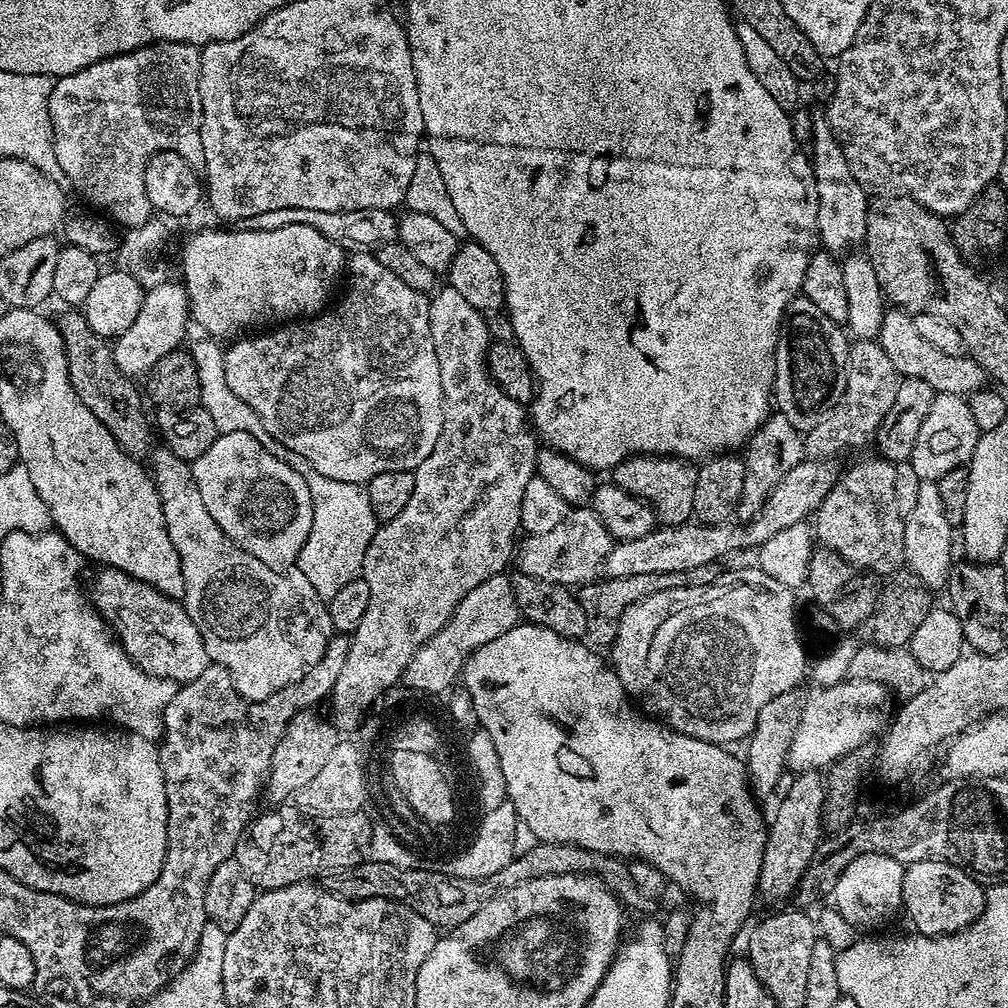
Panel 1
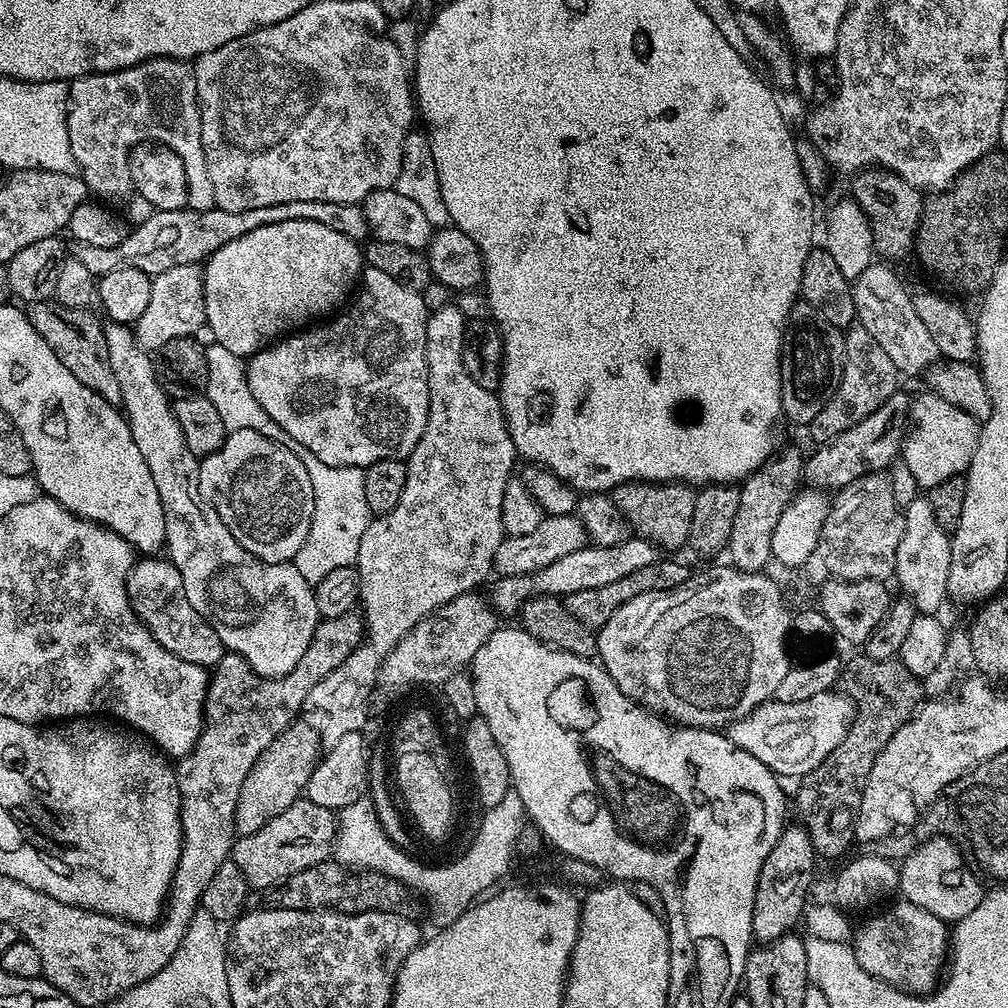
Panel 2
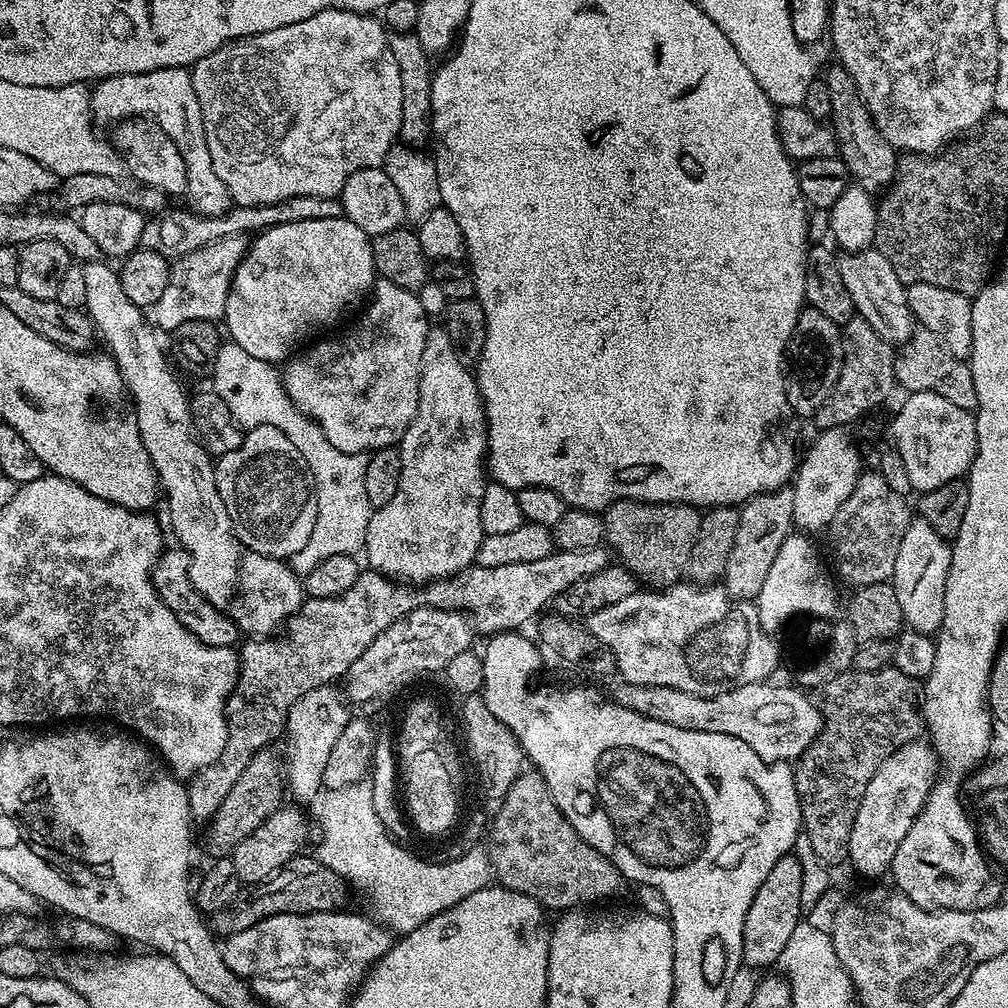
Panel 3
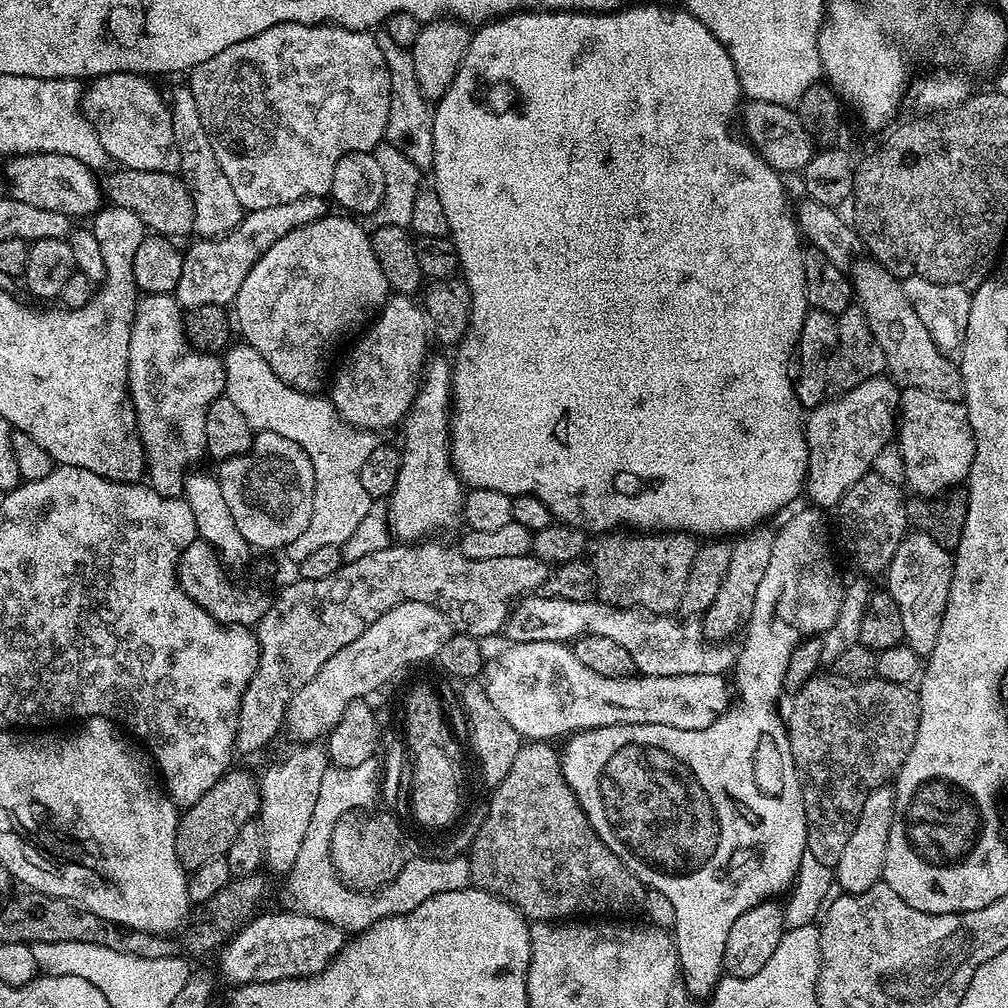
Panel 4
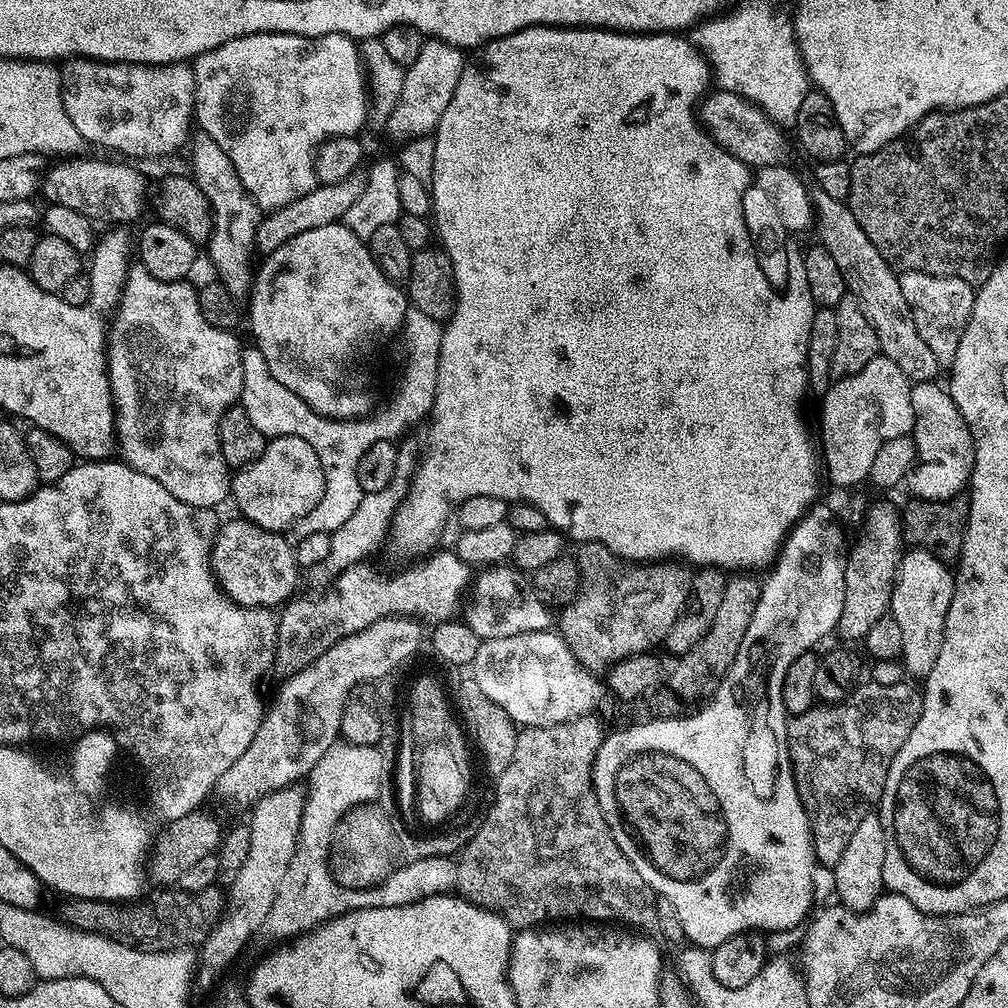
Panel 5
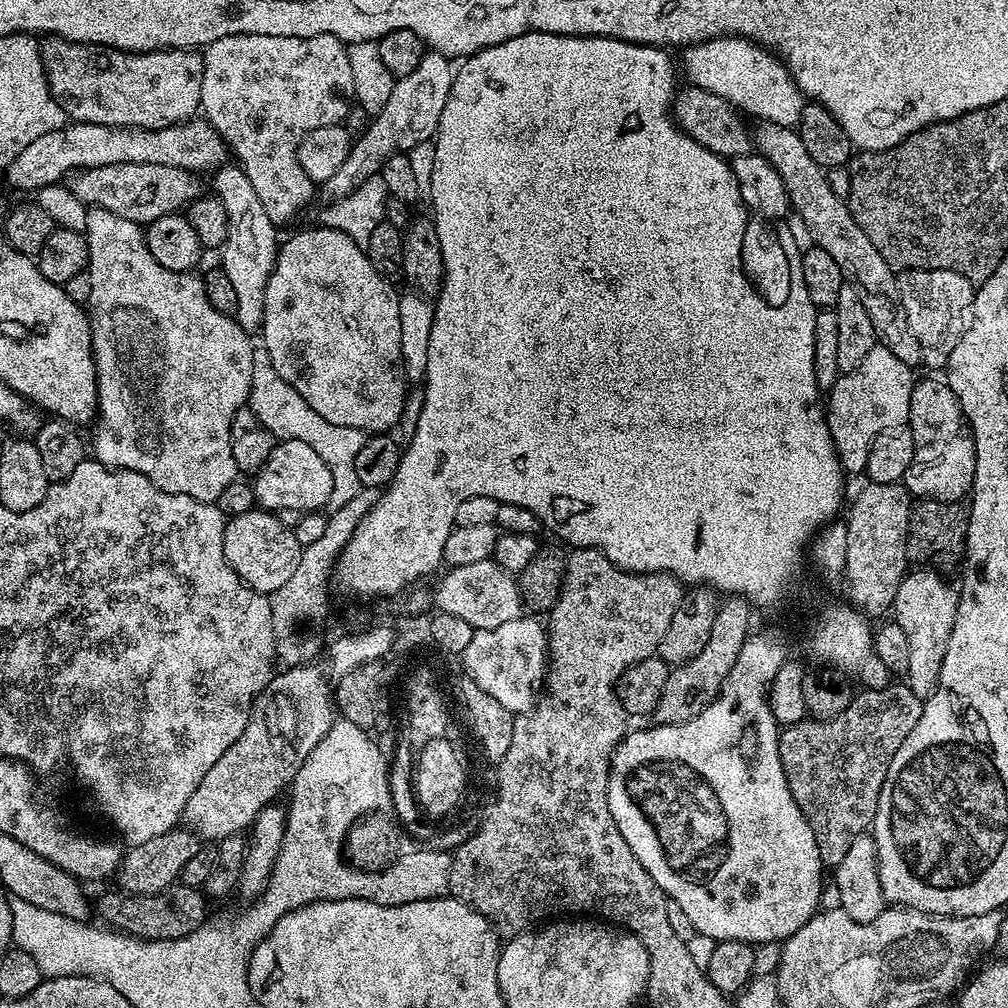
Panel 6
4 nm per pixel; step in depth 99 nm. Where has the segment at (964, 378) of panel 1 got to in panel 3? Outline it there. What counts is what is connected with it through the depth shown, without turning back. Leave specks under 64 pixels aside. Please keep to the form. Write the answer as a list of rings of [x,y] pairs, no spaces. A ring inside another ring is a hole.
[[[876,247],[864,248],[860,252],[849,252],[839,257],[842,282],[850,290],[850,298],[856,307],[855,315],[866,318],[882,339],[899,346],[912,337],[914,317],[907,300],[907,287],[898,278],[894,266]]]

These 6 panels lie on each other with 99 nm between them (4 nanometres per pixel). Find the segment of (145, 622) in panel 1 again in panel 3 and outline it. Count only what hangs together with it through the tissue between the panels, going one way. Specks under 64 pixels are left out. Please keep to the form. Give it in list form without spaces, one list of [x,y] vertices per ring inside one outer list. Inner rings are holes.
[[[179,546],[171,548],[160,553],[158,562],[154,566],[152,571],[154,590],[160,595],[162,602],[166,602],[166,606],[170,606],[170,610],[176,615],[178,622],[182,622],[182,626],[186,630],[190,630],[190,634],[194,634],[194,638],[206,642],[206,646],[233,647],[237,643],[235,640],[241,639],[240,629],[229,616],[219,612],[214,606],[210,606],[210,602],[206,602],[206,598],[190,582],[192,563],[188,557],[188,551]]]

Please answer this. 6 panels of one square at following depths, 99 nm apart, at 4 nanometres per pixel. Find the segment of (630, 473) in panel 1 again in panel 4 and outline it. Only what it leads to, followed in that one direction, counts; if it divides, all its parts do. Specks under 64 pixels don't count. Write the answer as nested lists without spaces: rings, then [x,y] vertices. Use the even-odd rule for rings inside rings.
[[[616,530],[611,534],[597,535],[586,552],[596,575],[597,593],[603,603],[649,614],[672,614],[682,602],[697,547],[697,537],[687,532],[652,530],[641,534],[636,530]]]

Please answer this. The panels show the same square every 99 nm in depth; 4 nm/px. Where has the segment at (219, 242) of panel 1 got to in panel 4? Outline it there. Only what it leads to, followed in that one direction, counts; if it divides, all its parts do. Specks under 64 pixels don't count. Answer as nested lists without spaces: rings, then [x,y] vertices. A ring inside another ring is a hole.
[[[327,214],[274,242],[274,246],[249,270],[234,301],[234,324],[239,335],[240,332],[244,335],[241,336],[243,343],[258,350],[258,354],[270,362],[270,370],[274,370],[286,386],[299,392],[316,394],[323,384],[325,387],[329,375],[328,351],[339,342],[340,336],[355,328],[363,329],[383,308],[390,295],[386,274],[382,274],[382,266],[378,266],[378,258],[374,258],[371,235],[352,221],[355,219],[339,215]]]

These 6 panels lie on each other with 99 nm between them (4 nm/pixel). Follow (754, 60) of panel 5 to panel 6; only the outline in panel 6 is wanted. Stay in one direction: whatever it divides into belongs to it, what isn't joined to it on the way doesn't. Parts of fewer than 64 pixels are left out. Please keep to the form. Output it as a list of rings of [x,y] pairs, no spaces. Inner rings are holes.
[[[715,36],[701,44],[689,44],[683,52],[678,64],[683,75],[684,72],[688,75],[687,83],[691,87],[718,94],[718,98],[730,102],[749,117],[756,116],[787,128],[799,125],[806,97],[792,80],[784,61],[757,41],[742,36]]]

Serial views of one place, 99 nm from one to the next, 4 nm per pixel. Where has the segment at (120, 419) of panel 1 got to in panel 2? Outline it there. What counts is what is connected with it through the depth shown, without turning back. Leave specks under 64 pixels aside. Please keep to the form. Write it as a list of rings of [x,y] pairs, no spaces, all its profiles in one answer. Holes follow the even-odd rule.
[[[50,299],[29,304],[26,315],[34,330],[37,330],[43,341],[50,346],[62,366],[70,370],[70,374],[74,374],[74,378],[78,378],[83,385],[90,386],[107,401],[117,405],[121,400],[121,386],[111,369],[104,324],[91,312],[88,308],[62,306],[55,299]]]

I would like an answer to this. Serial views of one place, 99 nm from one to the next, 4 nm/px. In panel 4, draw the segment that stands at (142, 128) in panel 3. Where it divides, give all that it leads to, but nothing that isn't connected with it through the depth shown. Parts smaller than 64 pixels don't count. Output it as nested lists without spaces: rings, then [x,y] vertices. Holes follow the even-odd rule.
[[[115,72],[87,81],[80,97],[84,117],[94,126],[109,157],[121,168],[176,172],[180,151],[176,149],[174,122],[169,101],[147,76],[133,72]]]

